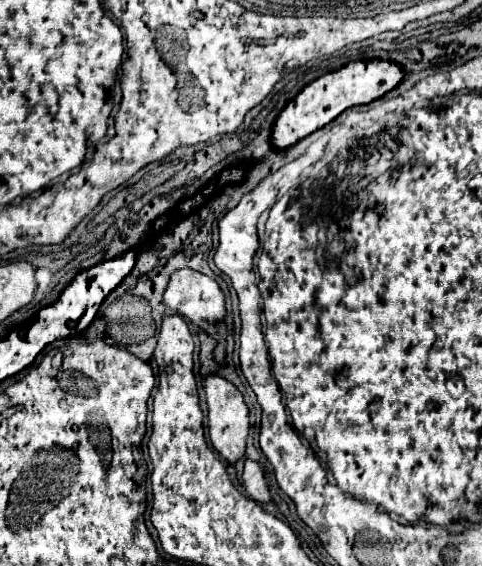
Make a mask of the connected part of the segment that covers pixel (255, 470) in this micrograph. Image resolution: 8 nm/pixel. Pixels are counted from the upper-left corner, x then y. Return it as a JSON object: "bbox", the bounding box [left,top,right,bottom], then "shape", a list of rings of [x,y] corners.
{"bbox":[243,459,271,503],"shape":[[[247,459],[245,461],[245,471],[243,471],[243,485],[245,485],[245,491],[255,499],[255,501],[263,501],[267,503],[271,497],[269,497],[269,489],[267,489],[267,483],[265,483],[265,477],[263,477],[263,471],[261,467]]]}

